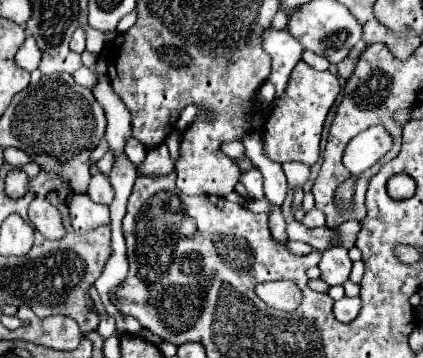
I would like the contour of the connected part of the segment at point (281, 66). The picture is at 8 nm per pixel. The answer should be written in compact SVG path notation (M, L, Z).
M273 28L265 32L263 48L273 60L273 68L271 68L267 82L271 82L277 88L277 94L281 94L285 90L285 84L289 82L291 70L301 60L305 48L291 32L273 30Z

